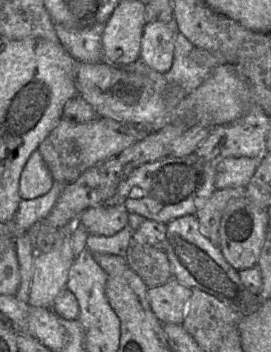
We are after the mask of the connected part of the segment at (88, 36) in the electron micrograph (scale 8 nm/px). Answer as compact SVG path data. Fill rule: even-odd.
M53 24L60 43L74 59L78 62L102 62L102 33L105 25L80 30Z

